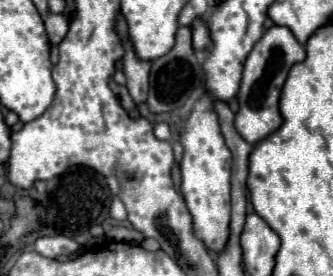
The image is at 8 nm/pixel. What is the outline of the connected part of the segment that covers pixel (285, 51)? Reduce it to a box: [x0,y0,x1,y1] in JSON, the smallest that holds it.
[236,27,306,143]

